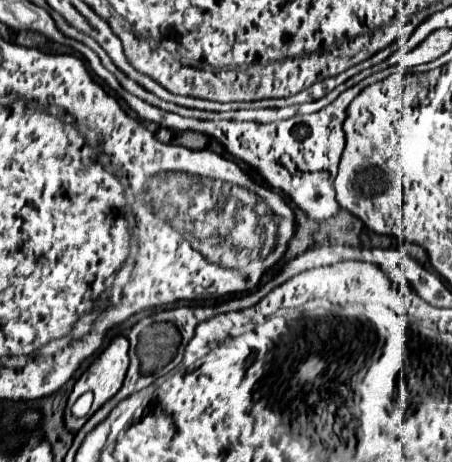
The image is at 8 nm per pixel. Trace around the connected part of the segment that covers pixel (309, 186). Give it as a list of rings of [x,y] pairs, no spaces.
[[[69,39],[63,41],[63,45],[75,49],[77,53],[81,53],[91,71],[101,77],[141,119],[145,121],[153,121],[159,127],[165,129],[173,129],[173,131],[195,131],[195,133],[209,133],[217,143],[221,143],[225,147],[225,151],[243,161],[245,165],[249,165],[251,169],[255,169],[259,173],[259,177],[271,187],[271,189],[279,189],[283,195],[287,195],[309,219],[313,221],[327,221],[331,217],[335,217],[341,207],[335,201],[335,189],[333,189],[333,181],[335,181],[335,173],[345,149],[345,133],[343,133],[343,119],[347,113],[347,105],[357,97],[357,93],[367,87],[371,81],[363,79],[361,83],[357,83],[355,87],[343,91],[331,105],[323,107],[321,111],[313,113],[313,115],[295,115],[291,119],[279,121],[279,123],[247,123],[247,121],[199,121],[199,119],[187,119],[169,111],[161,111],[137,97],[133,97],[131,93],[127,93],[117,79],[101,65],[99,57],[87,49],[83,43]]]

